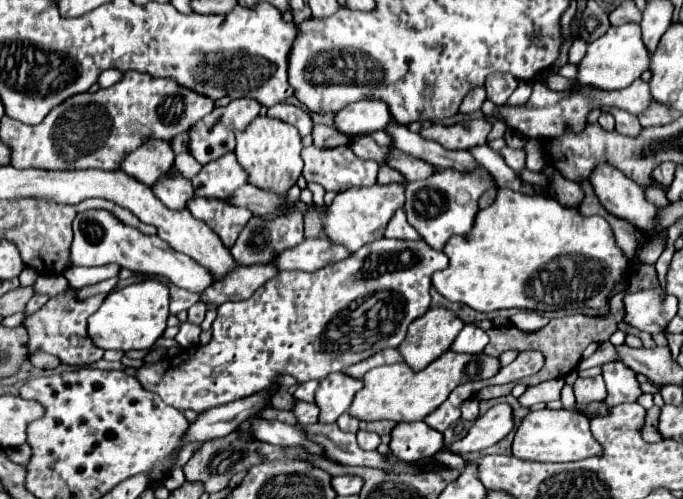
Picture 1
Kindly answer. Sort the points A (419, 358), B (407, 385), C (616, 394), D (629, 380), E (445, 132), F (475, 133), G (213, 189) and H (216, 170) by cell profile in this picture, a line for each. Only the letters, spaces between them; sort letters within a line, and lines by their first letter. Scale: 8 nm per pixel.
A
B
C D
E F
G H

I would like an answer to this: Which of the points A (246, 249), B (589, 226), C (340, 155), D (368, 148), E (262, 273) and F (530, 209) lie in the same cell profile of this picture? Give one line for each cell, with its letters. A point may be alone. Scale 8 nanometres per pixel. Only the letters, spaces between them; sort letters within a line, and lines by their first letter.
A
B F
C
D
E

